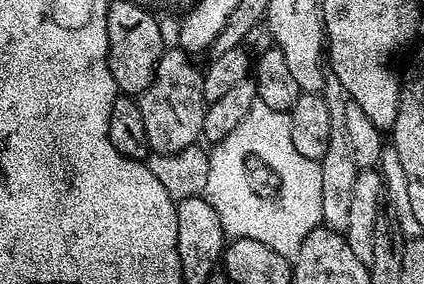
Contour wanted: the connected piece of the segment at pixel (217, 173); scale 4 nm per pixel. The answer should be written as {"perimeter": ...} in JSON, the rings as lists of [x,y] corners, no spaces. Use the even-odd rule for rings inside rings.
{"perimeter":[[[249,109],[246,113],[250,121],[237,125],[224,143],[215,144],[209,150],[210,166],[204,196],[216,215],[220,215],[222,230],[231,238],[256,239],[290,259],[306,243],[310,233],[319,228],[322,220],[322,167],[319,162],[304,159],[304,155],[292,147],[290,119],[286,113],[279,117],[274,117],[274,109],[270,113],[253,113]],[[250,153],[258,153],[258,161],[266,161],[266,165],[274,169],[270,177],[282,181],[282,193],[278,193],[278,197],[258,197],[258,193],[250,189],[250,181],[246,181],[246,177],[250,177],[250,173],[246,173]]]}

